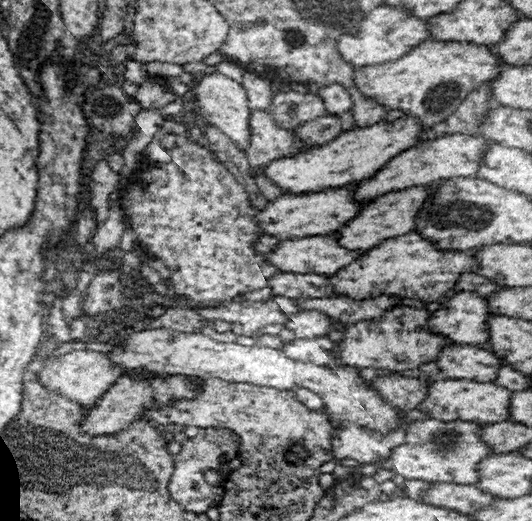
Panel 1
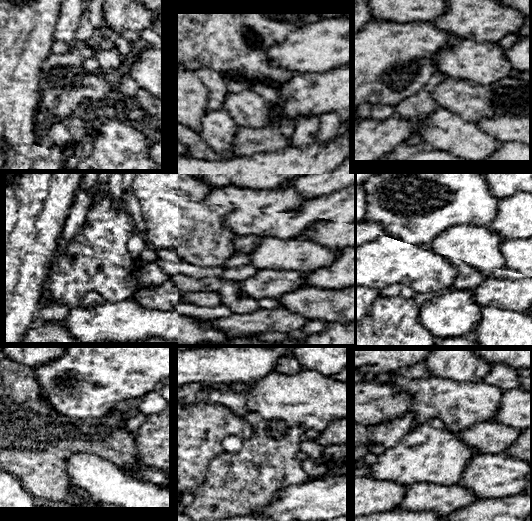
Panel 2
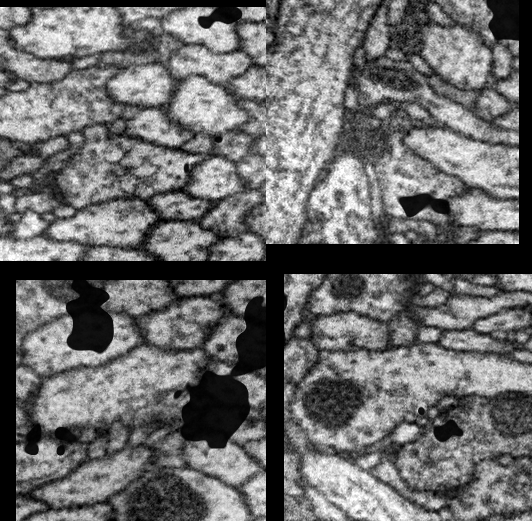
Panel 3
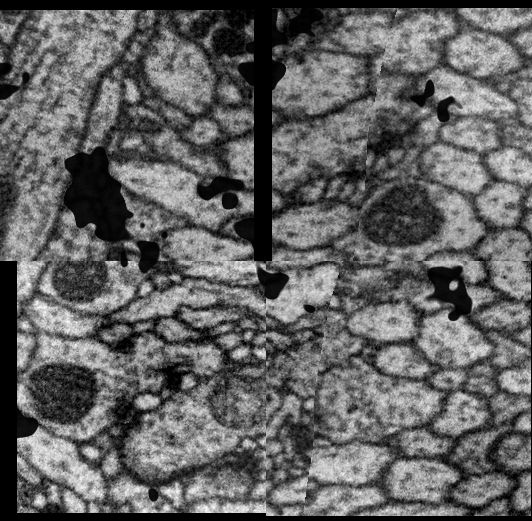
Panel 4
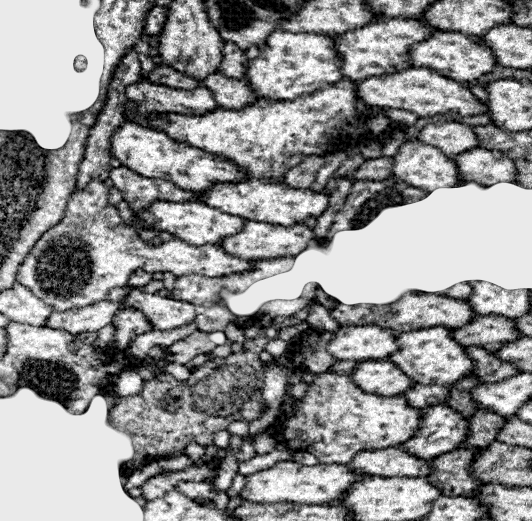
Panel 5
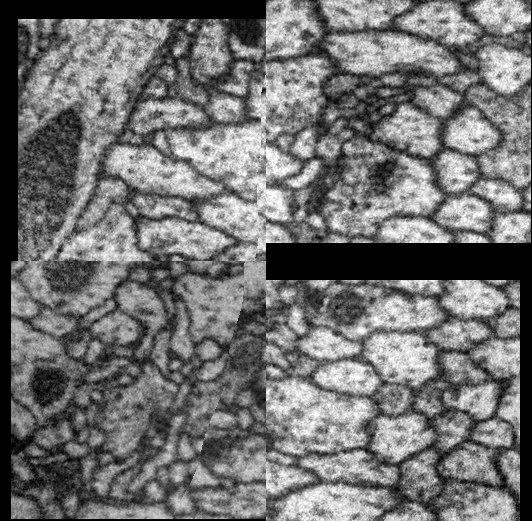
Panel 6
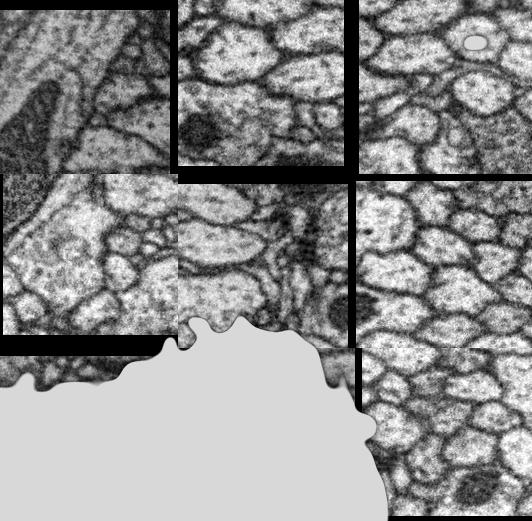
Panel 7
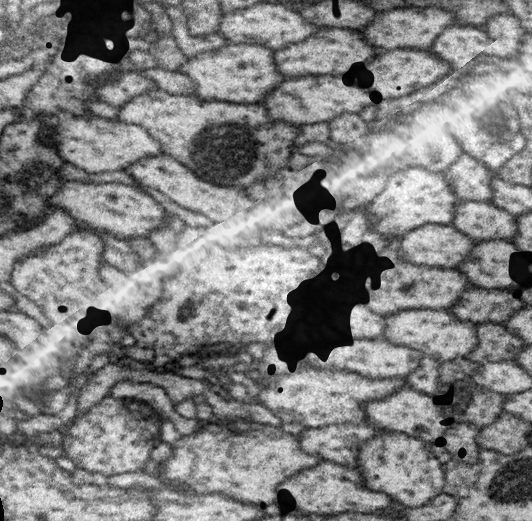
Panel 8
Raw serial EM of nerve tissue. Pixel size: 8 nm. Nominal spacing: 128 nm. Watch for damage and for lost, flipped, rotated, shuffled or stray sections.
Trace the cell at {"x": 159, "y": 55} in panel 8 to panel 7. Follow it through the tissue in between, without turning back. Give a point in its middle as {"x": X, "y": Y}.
{"x": 152, "y": 64}

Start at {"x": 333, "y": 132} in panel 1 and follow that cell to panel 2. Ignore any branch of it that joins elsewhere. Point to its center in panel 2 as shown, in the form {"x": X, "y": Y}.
{"x": 249, "y": 141}

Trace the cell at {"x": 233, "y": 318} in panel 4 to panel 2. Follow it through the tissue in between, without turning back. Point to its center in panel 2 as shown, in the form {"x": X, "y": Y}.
{"x": 266, "y": 284}

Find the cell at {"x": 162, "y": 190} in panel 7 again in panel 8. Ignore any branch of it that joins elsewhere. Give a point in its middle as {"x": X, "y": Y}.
{"x": 119, "y": 209}

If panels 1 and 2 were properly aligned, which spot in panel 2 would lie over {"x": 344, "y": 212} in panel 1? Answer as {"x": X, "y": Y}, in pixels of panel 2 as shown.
{"x": 317, "y": 199}

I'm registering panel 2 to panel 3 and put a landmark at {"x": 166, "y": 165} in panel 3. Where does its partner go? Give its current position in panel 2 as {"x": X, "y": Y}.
{"x": 451, "y": 400}

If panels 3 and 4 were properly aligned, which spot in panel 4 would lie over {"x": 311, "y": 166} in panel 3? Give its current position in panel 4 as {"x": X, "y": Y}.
{"x": 45, "y": 205}

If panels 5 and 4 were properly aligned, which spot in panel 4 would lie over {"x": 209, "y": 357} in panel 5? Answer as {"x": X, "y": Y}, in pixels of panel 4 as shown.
{"x": 224, "y": 361}

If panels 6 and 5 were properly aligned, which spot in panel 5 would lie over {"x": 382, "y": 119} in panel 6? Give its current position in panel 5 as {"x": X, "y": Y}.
{"x": 376, "y": 153}

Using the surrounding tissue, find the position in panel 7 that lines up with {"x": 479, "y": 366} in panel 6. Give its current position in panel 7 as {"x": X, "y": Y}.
{"x": 497, "y": 354}

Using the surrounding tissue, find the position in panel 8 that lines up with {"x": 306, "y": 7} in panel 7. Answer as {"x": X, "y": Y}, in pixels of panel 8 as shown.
{"x": 334, "y": 29}

